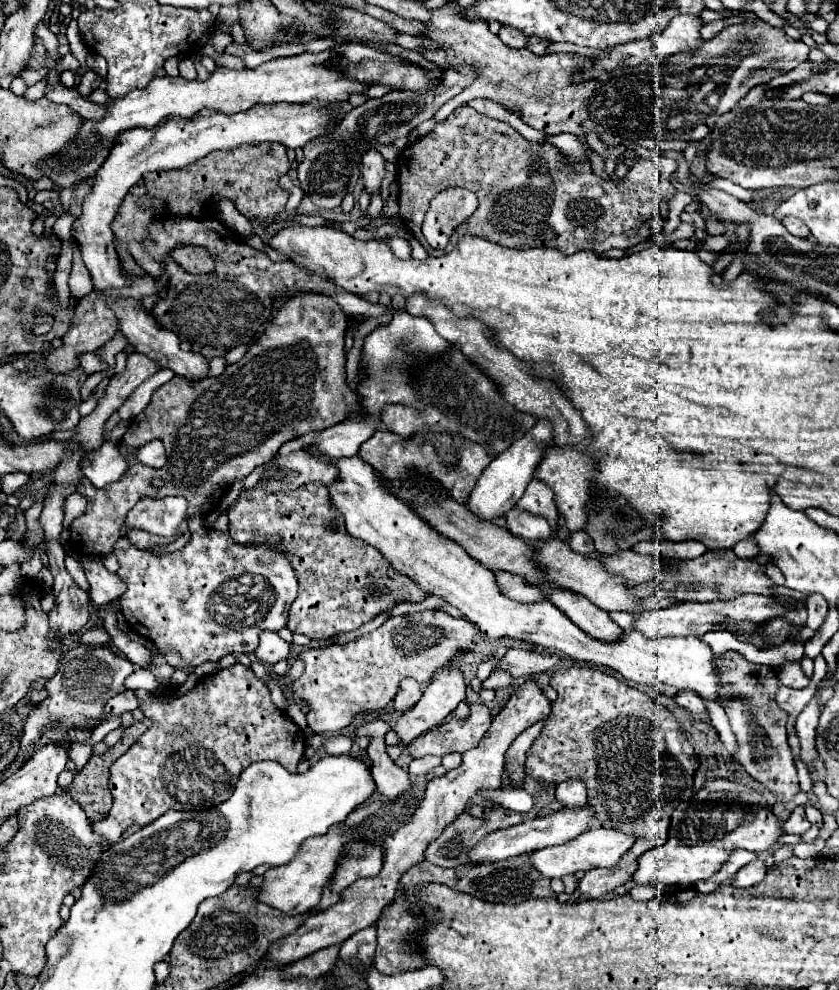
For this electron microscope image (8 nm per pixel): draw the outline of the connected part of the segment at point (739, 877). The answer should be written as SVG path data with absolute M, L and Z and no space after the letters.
M757 859L757 861L751 861L749 865L745 865L743 869L737 871L737 875L733 879L733 885L753 887L755 883L761 883L763 877L765 877L765 863L761 859Z

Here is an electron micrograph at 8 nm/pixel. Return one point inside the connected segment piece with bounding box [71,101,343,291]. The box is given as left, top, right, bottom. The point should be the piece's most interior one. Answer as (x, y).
(176, 143)

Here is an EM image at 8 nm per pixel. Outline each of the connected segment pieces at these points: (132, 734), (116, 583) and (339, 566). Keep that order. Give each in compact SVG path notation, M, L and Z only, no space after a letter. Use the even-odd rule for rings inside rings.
M145 717L143 721L137 721L137 723L133 723L131 727L127 727L127 729L123 731L123 737L119 739L119 743L115 743L115 745L113 745L105 755L101 755L101 757L93 755L93 757L89 759L89 763L83 767L81 775L75 777L75 781L69 785L69 793L71 793L73 799L83 807L83 811L87 813L87 817L89 817L91 821L100 821L104 819L112 807L113 797L108 787L108 780L110 777L109 767L111 767L113 761L119 759L119 755L123 755L149 727L151 727L151 719L147 719L147 717Z
M79 557L79 561L89 581L89 601L95 607L117 601L117 597L125 593L125 583L119 579L119 575L109 573L99 557Z
M259 481L253 489L243 489L227 511L229 531L237 543L267 539L269 545L281 545L289 553L299 581L299 595L291 605L287 627L311 639L329 639L341 631L355 631L393 605L427 599L427 593L415 581L399 577L375 547L349 535L343 516L331 509L330 503L328 490L320 483L301 485L291 493L269 493ZM331 523L335 529L329 527Z

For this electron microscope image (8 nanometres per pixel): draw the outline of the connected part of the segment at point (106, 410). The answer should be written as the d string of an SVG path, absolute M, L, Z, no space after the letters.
M131 353L127 359L127 367L123 373L111 377L111 383L107 387L107 395L99 401L95 409L95 417L99 421L107 421L109 415L123 405L123 401L149 377L153 377L161 367L149 359L143 353Z

